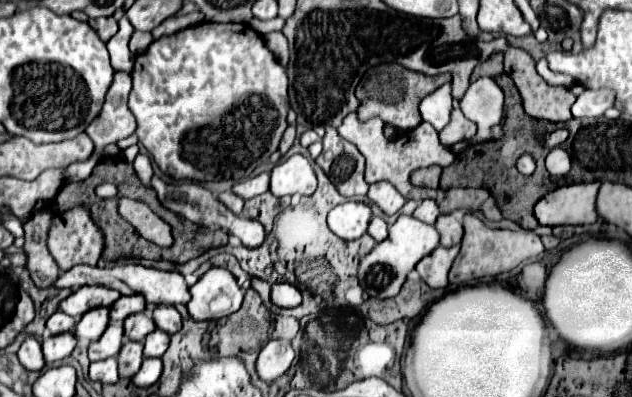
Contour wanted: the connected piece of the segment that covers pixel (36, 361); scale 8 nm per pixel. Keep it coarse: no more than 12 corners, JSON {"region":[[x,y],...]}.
{"region":[[27,336],[17,354],[27,370],[43,370],[41,344]]}

